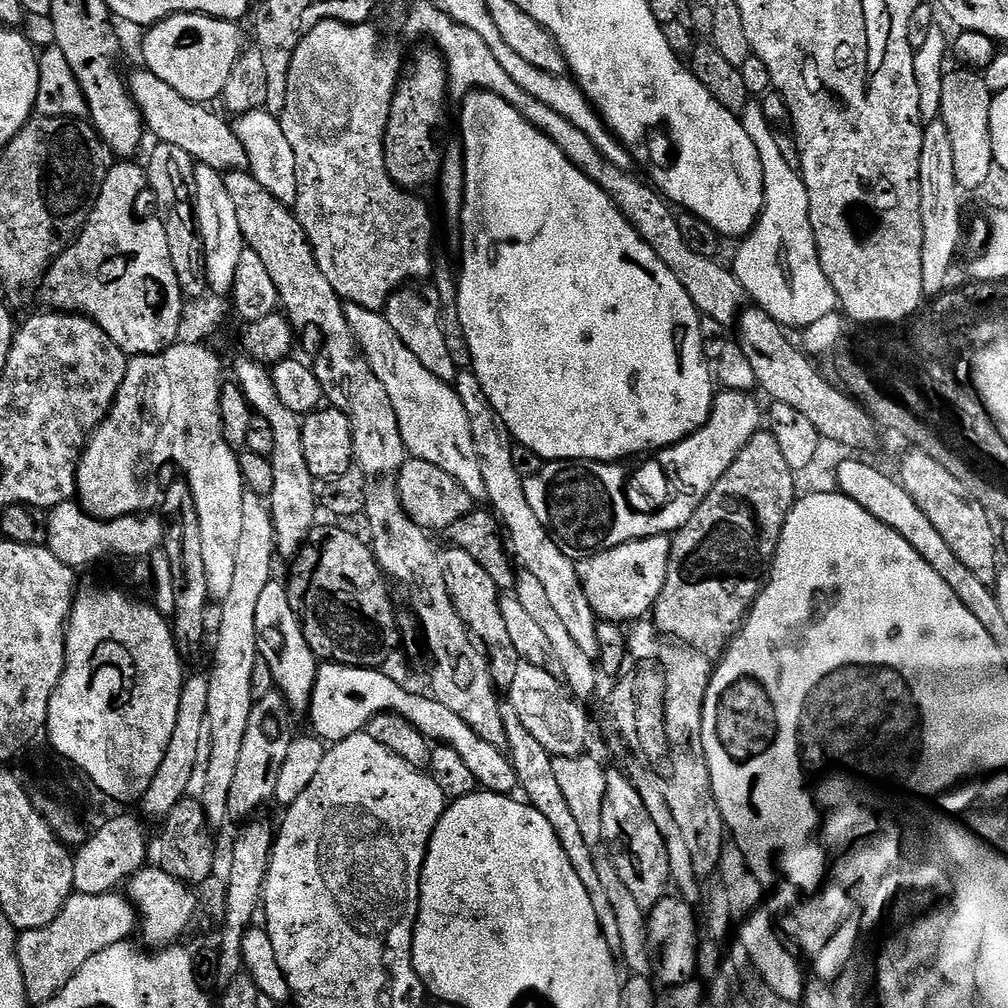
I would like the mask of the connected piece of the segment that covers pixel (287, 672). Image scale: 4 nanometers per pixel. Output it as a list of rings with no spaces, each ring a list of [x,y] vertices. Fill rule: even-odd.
[[[273,582],[262,590],[258,597],[258,610],[254,610],[254,630],[256,631],[256,654],[261,665],[268,667],[272,675],[275,691],[284,697],[289,713],[307,713],[312,701],[312,690],[316,681],[318,661],[308,649],[300,624],[288,601],[285,585]]]

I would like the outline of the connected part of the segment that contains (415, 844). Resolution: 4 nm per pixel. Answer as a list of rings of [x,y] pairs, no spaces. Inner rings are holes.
[[[360,730],[353,731],[346,737],[345,740],[337,740],[331,745],[332,749],[327,749],[324,752],[324,757],[322,762],[318,766],[318,774],[314,774],[314,779],[310,781],[310,786],[306,786],[302,790],[302,794],[298,794],[296,799],[291,801],[287,805],[288,813],[284,816],[284,821],[281,822],[280,828],[278,824],[278,831],[275,833],[274,839],[272,841],[272,857],[268,860],[268,869],[266,870],[266,878],[264,879],[264,886],[260,889],[260,898],[262,901],[262,920],[264,916],[264,921],[262,921],[262,927],[266,933],[266,938],[270,942],[270,946],[274,950],[274,958],[278,958],[278,966],[282,968],[282,974],[288,982],[288,986],[294,986],[294,990],[298,990],[302,994],[302,998],[308,1000],[308,990],[306,986],[312,986],[316,982],[324,984],[326,980],[312,980],[312,978],[328,978],[330,982],[330,992],[336,990],[336,984],[338,984],[338,990],[350,986],[350,988],[358,988],[358,986],[368,986],[368,984],[378,984],[378,986],[384,986],[388,982],[394,982],[394,980],[417,980],[416,971],[411,968],[412,966],[412,930],[414,927],[414,916],[410,911],[410,904],[408,908],[408,899],[413,899],[414,892],[414,869],[423,864],[424,853],[428,850],[428,839],[432,837],[432,829],[434,827],[434,818],[438,818],[444,812],[446,807],[446,797],[443,790],[438,786],[438,782],[431,776],[427,771],[417,770],[410,767],[407,762],[402,758],[398,758],[394,753],[391,752],[386,746],[382,746],[374,738],[370,738],[367,731]]]

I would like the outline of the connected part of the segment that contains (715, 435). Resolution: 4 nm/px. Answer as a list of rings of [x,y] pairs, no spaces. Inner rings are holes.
[[[744,390],[721,391],[712,401],[712,413],[708,415],[708,421],[697,432],[673,444],[671,448],[660,449],[664,456],[668,456],[664,464],[672,464],[672,468],[676,468],[676,476],[680,476],[676,484],[680,484],[688,496],[706,498],[706,494],[714,490],[718,478],[730,470],[734,458],[738,458],[746,442],[750,442],[752,435],[761,431],[761,428],[762,408],[760,412],[760,404],[752,394]]]

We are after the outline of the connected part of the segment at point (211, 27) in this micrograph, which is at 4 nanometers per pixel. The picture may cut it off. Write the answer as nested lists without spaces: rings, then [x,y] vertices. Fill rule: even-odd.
[[[178,12],[165,20],[157,20],[147,29],[144,36],[144,64],[157,80],[166,82],[182,98],[192,104],[211,105],[211,100],[219,101],[224,94],[226,82],[238,62],[241,52],[245,51],[244,36],[240,33],[241,25],[230,20],[215,20],[213,16],[202,16],[199,12]]]

